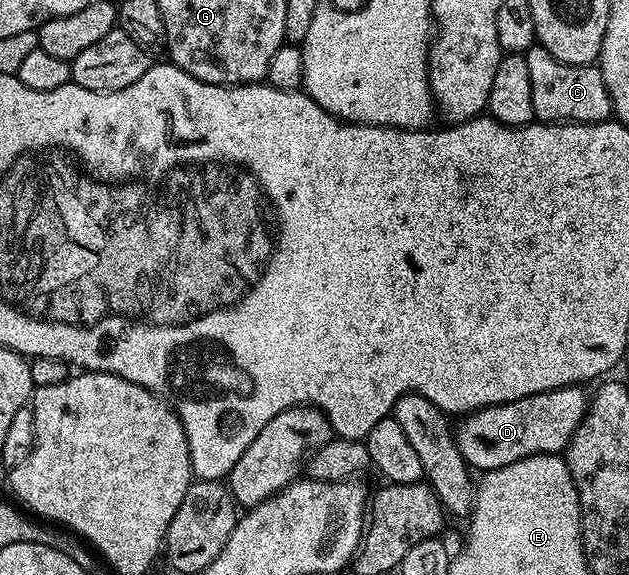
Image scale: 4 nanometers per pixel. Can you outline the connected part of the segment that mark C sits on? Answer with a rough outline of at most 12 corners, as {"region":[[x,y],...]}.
{"region":[[539,43],[524,54],[541,123],[608,121],[596,64],[555,59]]}

